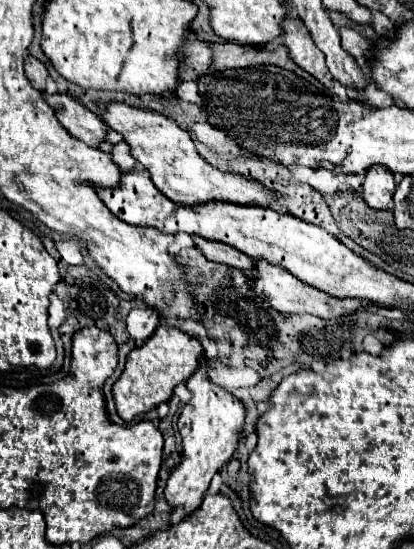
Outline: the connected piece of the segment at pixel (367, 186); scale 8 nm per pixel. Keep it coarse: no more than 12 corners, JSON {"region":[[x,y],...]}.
{"region":[[372,166],[362,184],[370,208],[390,210],[394,174]]}

